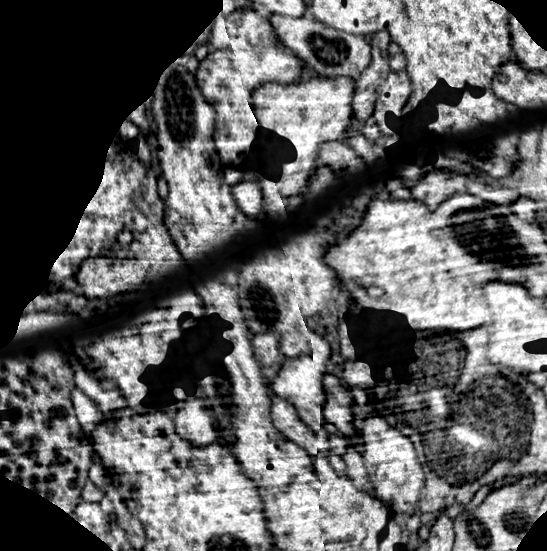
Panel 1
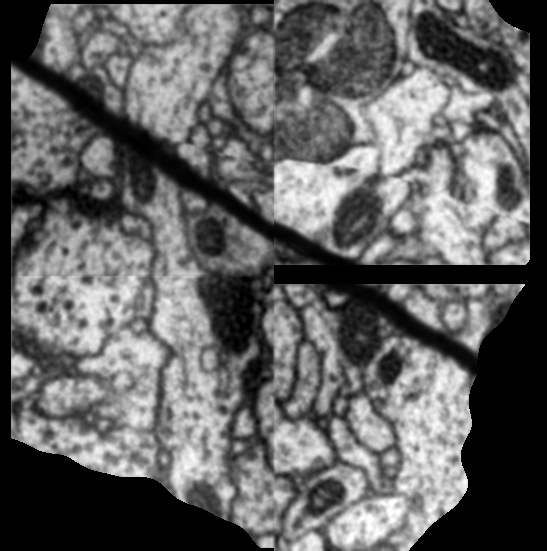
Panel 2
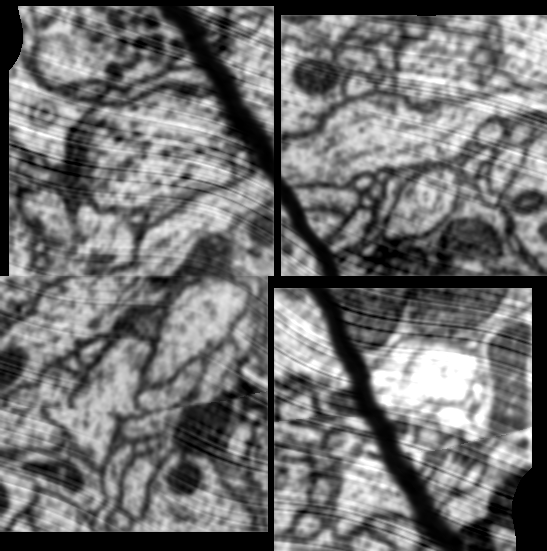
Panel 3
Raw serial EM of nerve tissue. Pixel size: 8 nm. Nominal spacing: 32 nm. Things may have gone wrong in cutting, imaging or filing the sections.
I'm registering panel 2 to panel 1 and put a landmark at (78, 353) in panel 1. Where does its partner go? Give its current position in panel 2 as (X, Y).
(15, 265)

